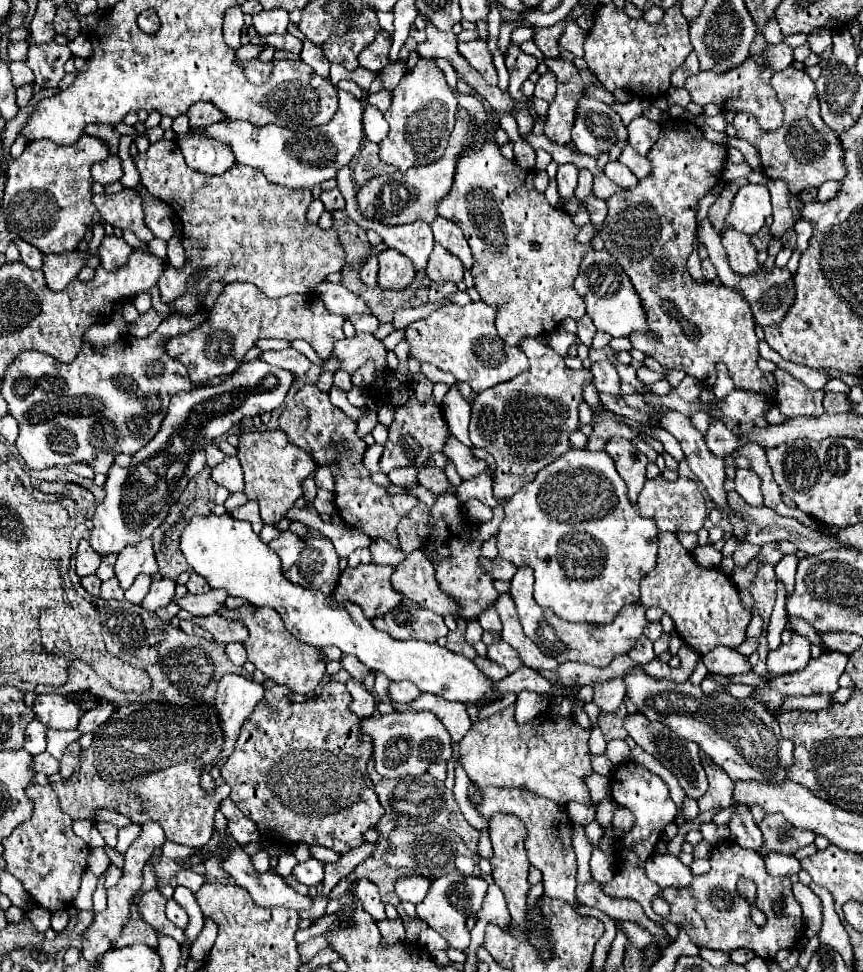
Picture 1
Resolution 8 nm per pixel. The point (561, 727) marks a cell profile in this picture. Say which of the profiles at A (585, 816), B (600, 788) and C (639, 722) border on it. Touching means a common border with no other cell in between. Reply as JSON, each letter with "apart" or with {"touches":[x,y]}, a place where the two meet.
{"A":{"touches":[578,803]},"B":{"touches":[588,787]},"C":"apart"}

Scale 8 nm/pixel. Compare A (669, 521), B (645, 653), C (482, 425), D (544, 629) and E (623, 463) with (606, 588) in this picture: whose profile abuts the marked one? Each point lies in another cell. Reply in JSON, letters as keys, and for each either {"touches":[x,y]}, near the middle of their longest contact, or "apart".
{"A":{"touches":[647,518]},"B":"apart","C":{"touches":[538,472]},"D":{"touches":[558,614]},"E":{"touches":[620,477]}}

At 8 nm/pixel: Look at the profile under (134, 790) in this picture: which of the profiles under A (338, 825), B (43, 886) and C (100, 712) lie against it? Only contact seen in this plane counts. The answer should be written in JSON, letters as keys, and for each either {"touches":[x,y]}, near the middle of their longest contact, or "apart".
{"A":{"touches":[229,789]},"B":{"touches":[60,804]},"C":{"touches":[105,721]}}

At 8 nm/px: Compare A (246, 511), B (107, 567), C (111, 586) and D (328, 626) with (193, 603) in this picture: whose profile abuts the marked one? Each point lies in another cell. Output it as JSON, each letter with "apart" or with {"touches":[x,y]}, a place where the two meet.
{"A":"apart","B":"apart","C":"apart","D":{"touches":[224,589]}}

